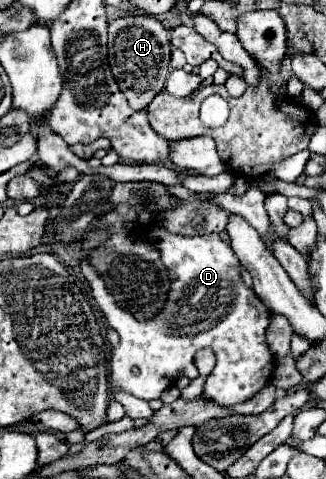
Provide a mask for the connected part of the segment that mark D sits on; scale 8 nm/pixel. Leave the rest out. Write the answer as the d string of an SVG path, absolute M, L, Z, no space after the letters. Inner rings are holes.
M157 223L141 229L143 239L157 243L157 249L163 257L163 263L169 271L171 291L163 311L149 321L137 321L131 313L123 311L107 291L99 273L83 259L87 249L93 249L107 233L91 231L81 245L81 269L87 281L91 283L93 297L101 311L105 313L109 325L119 333L121 345L113 349L111 355L111 387L123 393L131 393L139 399L151 401L159 399L167 389L167 383L177 377L179 371L185 371L189 379L199 375L195 365L195 351L211 347L217 363L215 369L205 377L203 395L219 405L231 407L243 403L271 379L273 355L265 343L265 329L269 325L269 311L259 301L259 297L247 289L237 271L237 257L219 235L203 237L181 237L165 229L159 229ZM139 367L139 375L133 375L131 369Z

